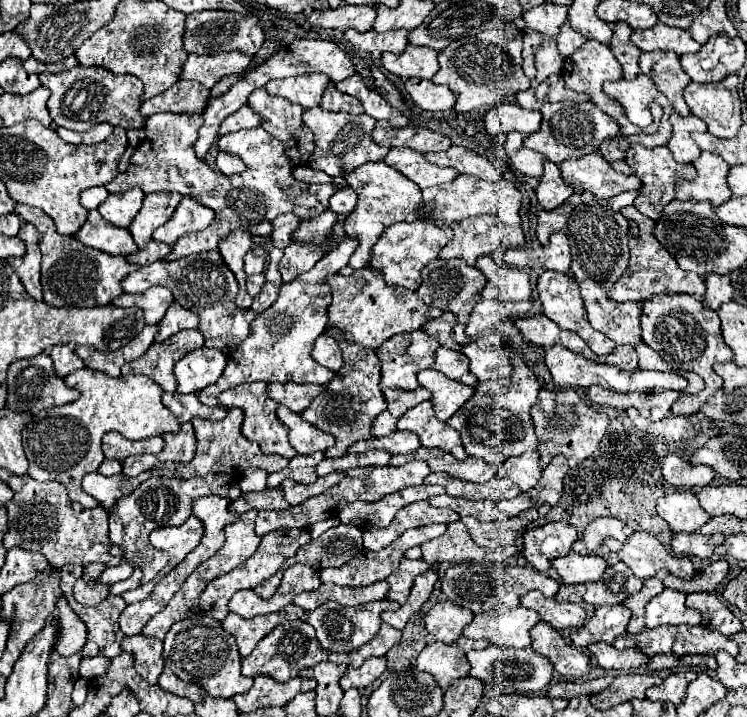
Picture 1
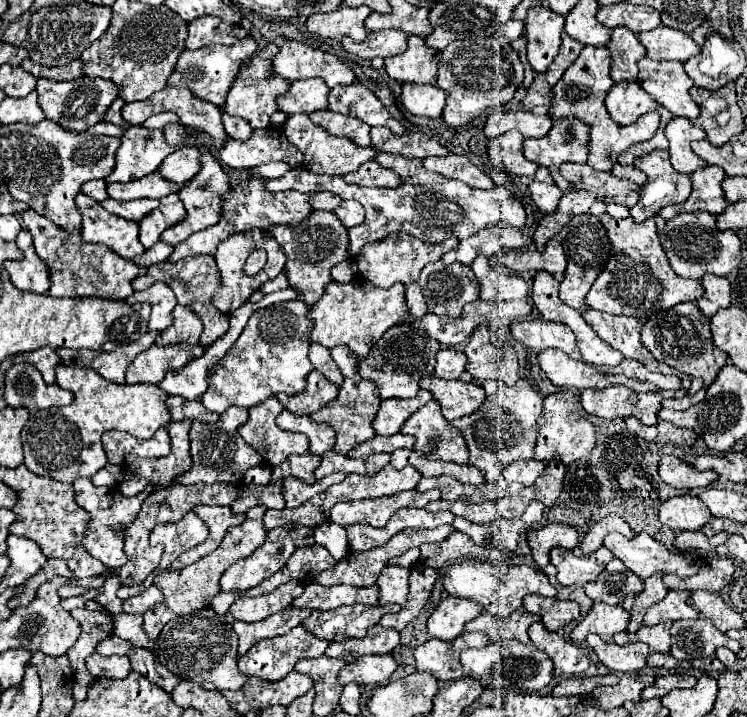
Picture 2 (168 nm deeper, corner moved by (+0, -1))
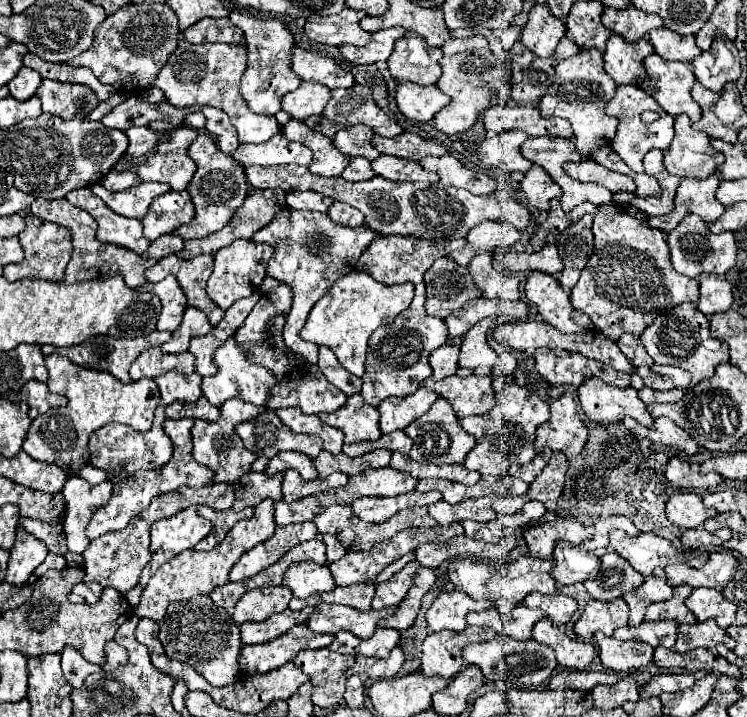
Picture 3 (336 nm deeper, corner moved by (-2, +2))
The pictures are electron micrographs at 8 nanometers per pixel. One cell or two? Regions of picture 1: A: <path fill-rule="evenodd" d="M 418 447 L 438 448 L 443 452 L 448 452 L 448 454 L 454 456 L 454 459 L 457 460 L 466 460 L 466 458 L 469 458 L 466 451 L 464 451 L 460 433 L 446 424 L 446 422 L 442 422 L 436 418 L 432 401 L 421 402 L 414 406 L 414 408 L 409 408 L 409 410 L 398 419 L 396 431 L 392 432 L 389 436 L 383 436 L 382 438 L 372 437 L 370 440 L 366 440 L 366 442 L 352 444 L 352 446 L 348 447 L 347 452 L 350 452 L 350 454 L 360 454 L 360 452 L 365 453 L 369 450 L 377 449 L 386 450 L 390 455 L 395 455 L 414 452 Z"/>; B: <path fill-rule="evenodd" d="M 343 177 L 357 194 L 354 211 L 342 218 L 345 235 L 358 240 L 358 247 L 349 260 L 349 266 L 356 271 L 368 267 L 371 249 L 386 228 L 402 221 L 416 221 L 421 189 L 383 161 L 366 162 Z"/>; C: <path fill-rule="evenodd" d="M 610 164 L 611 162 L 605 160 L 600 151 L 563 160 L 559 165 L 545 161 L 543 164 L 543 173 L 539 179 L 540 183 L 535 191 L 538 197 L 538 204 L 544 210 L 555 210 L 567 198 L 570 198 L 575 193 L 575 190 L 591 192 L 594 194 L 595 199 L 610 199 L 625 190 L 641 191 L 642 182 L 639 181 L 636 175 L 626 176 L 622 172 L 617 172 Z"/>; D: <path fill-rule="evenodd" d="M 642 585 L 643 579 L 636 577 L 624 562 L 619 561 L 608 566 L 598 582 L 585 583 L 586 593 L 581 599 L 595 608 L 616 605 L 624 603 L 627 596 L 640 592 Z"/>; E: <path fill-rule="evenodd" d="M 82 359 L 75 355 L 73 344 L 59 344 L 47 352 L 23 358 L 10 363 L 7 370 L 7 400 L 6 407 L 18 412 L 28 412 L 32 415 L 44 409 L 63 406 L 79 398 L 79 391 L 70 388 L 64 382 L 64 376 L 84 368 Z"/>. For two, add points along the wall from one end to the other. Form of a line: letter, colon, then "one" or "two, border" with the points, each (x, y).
A: two, border (396, 429), (411, 431), (417, 437), (421, 446)
B: one
C: two, border (559, 165), (561, 178), (576, 189)
D: one
E: two, border (47, 352), (54, 373), (62, 379)

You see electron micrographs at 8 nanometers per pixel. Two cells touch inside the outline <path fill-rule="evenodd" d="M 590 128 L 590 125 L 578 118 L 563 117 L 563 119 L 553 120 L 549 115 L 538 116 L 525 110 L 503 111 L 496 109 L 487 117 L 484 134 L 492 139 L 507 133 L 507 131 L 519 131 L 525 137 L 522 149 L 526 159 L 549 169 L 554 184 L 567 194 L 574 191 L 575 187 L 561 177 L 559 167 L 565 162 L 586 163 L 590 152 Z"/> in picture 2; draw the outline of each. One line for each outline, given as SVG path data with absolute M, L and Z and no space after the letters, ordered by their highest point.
M496 109L487 117L484 134L492 139L515 130L525 138L542 138L549 134L552 125L553 118L549 115L538 116L525 110Z
M563 117L563 119L553 120L553 125L547 136L542 138L524 138L522 145L524 155L527 160L549 169L554 184L558 185L558 188L567 194L574 191L575 187L561 177L559 167L565 162L586 163L590 152L590 128L590 125L578 118Z

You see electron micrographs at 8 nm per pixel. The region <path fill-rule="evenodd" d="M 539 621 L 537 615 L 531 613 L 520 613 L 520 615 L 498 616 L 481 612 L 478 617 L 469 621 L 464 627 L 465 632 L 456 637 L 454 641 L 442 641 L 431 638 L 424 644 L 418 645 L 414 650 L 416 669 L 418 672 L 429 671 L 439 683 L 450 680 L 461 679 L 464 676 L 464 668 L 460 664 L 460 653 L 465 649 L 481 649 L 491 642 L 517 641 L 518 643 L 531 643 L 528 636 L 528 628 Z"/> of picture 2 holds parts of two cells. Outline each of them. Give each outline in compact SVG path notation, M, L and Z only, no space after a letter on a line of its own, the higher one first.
M481 612L478 617L469 621L465 632L482 632L491 642L517 641L531 643L528 628L539 621L537 615L520 613L520 615L498 616Z
M462 632L454 641L431 638L414 650L416 669L429 671L439 683L461 679L465 670L460 664L460 653L486 647L489 641L482 632Z

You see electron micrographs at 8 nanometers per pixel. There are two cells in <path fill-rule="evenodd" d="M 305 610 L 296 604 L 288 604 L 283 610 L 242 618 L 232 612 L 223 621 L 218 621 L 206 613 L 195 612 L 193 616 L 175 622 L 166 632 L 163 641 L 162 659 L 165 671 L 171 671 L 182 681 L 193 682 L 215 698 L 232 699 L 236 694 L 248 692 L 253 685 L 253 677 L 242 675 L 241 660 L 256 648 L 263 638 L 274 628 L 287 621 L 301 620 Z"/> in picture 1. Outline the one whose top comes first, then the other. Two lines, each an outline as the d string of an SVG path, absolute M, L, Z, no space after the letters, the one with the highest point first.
M288 604L283 610L254 616L254 618L242 618L232 612L224 618L222 627L230 632L239 650L240 656L246 658L256 648L263 638L273 632L274 628L287 621L301 620L306 616L305 610L296 604Z
M195 612L193 616L175 622L166 632L163 641L162 659L165 671L171 671L182 681L193 682L205 690L207 694L215 698L232 699L236 694L248 692L253 685L253 677L242 675L241 660L236 639L222 627L221 621L214 619L206 613Z

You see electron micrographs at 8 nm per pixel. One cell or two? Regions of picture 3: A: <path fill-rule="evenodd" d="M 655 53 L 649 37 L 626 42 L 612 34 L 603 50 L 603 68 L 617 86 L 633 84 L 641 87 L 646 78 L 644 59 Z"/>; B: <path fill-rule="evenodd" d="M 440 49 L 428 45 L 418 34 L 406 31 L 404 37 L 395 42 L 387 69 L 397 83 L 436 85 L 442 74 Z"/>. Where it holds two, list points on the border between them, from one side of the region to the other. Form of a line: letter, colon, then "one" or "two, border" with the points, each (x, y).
A: one
B: one

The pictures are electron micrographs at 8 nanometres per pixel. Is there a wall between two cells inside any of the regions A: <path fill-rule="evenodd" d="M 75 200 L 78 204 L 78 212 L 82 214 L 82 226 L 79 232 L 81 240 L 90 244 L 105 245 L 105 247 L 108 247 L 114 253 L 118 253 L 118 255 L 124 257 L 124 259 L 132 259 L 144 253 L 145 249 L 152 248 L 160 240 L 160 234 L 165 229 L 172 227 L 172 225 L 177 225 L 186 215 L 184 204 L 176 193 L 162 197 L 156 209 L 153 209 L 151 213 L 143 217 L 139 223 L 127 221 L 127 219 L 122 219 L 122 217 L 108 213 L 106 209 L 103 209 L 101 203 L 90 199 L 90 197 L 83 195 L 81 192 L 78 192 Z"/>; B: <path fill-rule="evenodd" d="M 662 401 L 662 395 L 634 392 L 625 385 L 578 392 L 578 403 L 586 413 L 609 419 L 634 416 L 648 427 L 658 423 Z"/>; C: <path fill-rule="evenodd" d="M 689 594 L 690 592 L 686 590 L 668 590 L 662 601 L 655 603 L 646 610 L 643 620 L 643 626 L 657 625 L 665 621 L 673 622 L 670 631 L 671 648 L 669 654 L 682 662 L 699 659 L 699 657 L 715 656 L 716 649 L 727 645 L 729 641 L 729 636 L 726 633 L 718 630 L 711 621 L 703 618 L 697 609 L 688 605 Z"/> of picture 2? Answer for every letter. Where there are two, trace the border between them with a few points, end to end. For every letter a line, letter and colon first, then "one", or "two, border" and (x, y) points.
A: two, border (138, 223), (138, 242), (144, 249)
B: one
C: two, border (700, 616), (697, 618), (676, 619), (673, 622)

